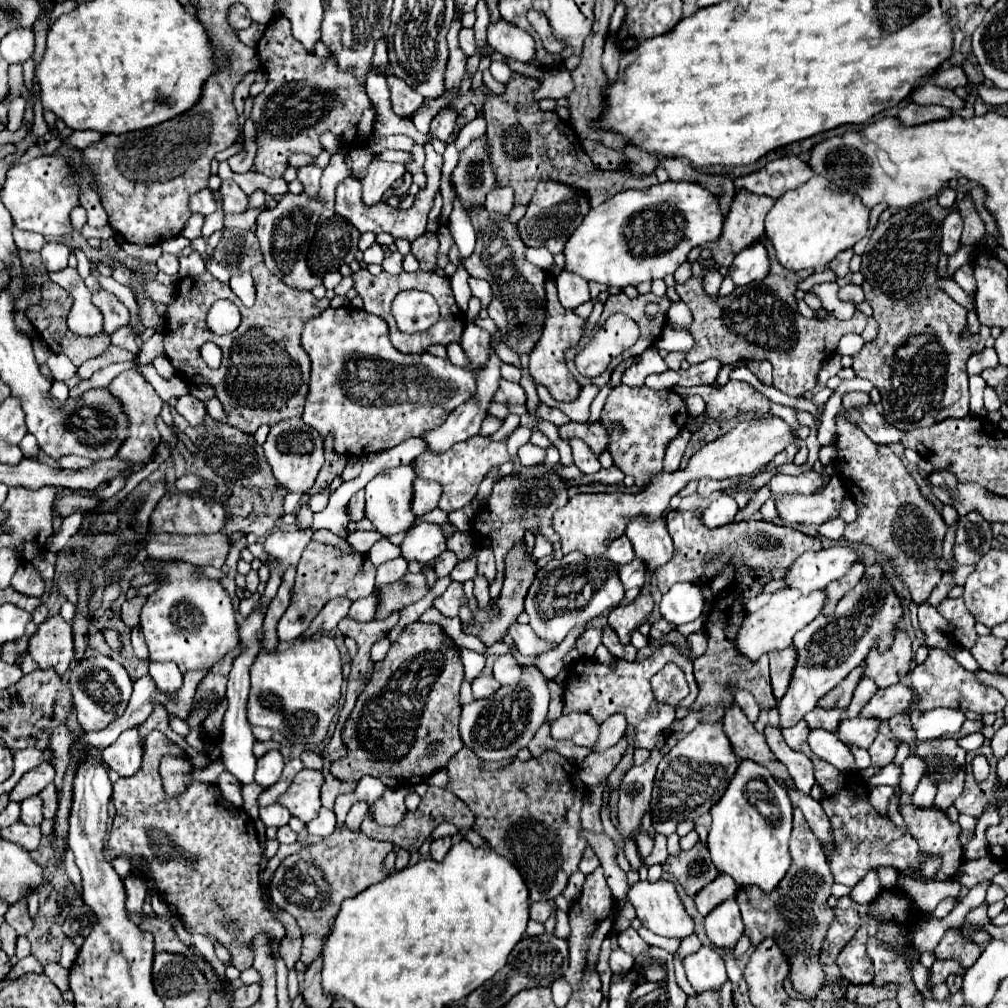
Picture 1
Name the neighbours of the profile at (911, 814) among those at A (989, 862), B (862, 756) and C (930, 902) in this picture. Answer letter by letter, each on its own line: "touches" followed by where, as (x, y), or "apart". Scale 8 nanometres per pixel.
A: touches (959, 869)
B: apart
C: touches (925, 881)

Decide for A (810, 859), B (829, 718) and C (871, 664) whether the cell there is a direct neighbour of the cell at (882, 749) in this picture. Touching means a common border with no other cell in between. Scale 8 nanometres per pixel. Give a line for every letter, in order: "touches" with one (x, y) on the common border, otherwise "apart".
A: apart
B: apart
C: apart

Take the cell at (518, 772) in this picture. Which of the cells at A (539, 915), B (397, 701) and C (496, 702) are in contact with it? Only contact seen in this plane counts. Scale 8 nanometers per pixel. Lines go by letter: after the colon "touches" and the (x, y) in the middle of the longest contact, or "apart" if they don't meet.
A: touches (542, 901)
B: touches (453, 756)
C: touches (474, 753)

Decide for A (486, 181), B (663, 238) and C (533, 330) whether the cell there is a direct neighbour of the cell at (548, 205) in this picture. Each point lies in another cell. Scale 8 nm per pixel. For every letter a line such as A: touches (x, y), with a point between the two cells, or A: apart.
A: apart
B: touches (575, 229)
C: touches (521, 237)

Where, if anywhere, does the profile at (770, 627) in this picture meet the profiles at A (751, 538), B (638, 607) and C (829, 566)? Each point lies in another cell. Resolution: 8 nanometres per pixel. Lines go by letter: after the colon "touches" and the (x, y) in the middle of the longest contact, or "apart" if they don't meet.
A: touches (736, 644)
B: apart
C: touches (802, 592)

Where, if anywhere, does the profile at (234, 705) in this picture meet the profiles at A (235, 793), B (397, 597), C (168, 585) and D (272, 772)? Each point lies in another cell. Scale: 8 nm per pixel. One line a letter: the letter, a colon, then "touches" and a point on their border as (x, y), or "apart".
A: touches (235, 776)
B: apart
C: touches (238, 633)
D: touches (254, 770)

